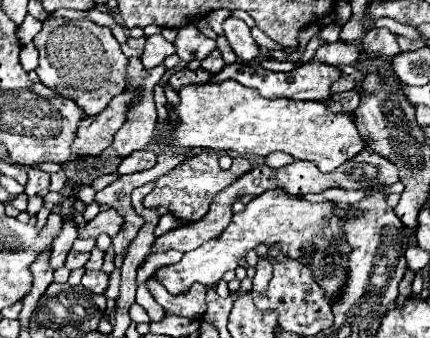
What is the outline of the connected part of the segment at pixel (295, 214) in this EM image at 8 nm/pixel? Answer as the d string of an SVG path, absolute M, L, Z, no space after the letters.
M281 188L267 190L255 200L251 200L241 214L233 214L231 224L215 236L215 240L207 240L207 244L201 244L199 248L187 252L181 262L171 266L161 266L153 276L171 292L171 294L183 294L191 284L199 282L203 286L217 284L227 270L235 270L239 266L239 260L245 258L247 250L257 248L259 244L265 244L267 248L279 246L283 254L289 258L301 258L305 250L311 250L311 238L321 236L327 228L327 216L335 212L339 218L347 214L347 210L335 206L333 202L323 204L311 204L297 196L289 196Z

